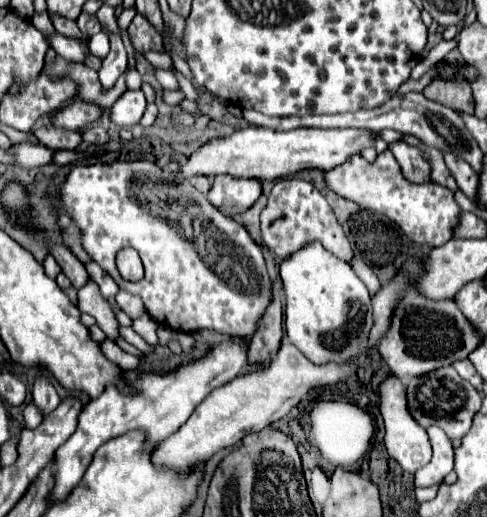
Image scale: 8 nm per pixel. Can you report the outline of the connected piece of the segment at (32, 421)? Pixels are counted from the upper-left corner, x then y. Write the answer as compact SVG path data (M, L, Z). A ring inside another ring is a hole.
M33 402L25 406L25 410L23 410L23 420L25 420L25 428L29 428L29 430L33 430L33 428L37 428L37 426L41 424L43 416L41 416L41 412L35 408Z

